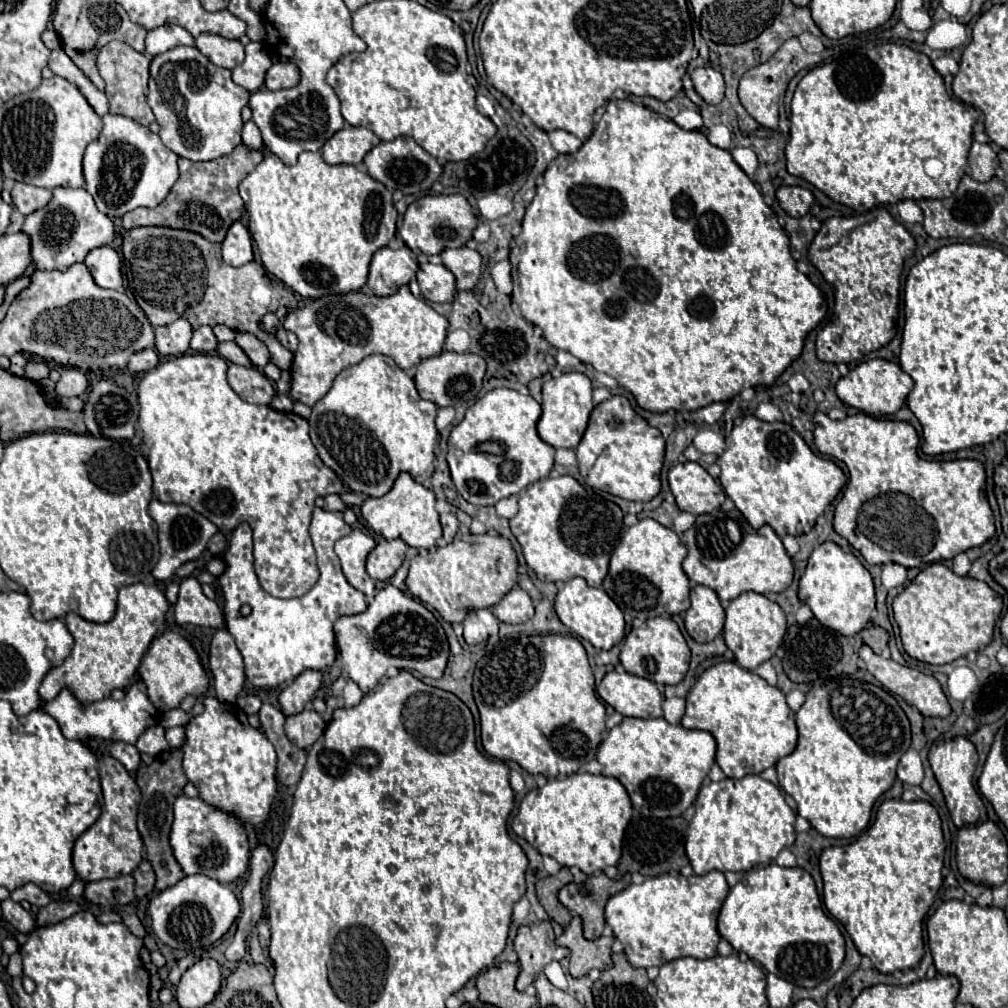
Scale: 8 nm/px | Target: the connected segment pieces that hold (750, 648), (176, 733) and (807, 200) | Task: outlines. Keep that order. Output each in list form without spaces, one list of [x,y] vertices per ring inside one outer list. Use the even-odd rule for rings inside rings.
[[[742,593],[730,601],[726,609],[724,623],[724,641],[728,649],[734,653],[740,667],[754,671],[760,663],[768,661],[782,643],[786,633],[786,615],[778,603],[766,599],[760,593]]]
[[[180,726],[166,729],[165,737],[172,749],[180,749],[182,743],[184,743],[184,731],[180,729]]]
[[[780,187],[776,191],[776,199],[778,199],[780,207],[792,217],[806,215],[810,205],[814,203],[814,195],[802,187]]]

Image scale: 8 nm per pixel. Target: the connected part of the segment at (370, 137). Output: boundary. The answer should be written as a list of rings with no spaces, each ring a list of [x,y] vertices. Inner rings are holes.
[[[346,125],[330,141],[326,141],[322,147],[322,157],[330,165],[358,165],[376,143],[378,139],[370,129]]]

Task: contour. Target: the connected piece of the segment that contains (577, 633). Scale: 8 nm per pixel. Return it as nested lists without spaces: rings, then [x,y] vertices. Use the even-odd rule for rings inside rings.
[[[574,577],[564,583],[556,595],[556,613],[560,621],[572,631],[574,637],[590,641],[598,649],[610,649],[624,637],[624,617],[620,607],[600,587],[588,587],[582,577]]]

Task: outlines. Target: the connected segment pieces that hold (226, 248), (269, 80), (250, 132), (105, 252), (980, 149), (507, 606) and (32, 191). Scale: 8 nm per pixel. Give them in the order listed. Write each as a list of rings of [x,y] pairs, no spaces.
[[[236,221],[226,233],[226,239],[222,241],[222,257],[228,265],[240,267],[248,261],[252,261],[252,239],[248,229]]]
[[[274,63],[266,73],[266,87],[270,91],[288,89],[298,83],[298,69],[294,63]]]
[[[248,121],[244,125],[244,129],[242,129],[242,143],[248,145],[248,147],[252,147],[252,149],[262,151],[262,147],[264,147],[262,145],[262,135],[260,135],[260,129],[256,127],[254,121]]]
[[[104,245],[92,249],[84,259],[88,271],[92,273],[94,281],[102,289],[116,289],[122,291],[122,271],[120,271],[120,257],[118,253]]]
[[[972,143],[970,155],[968,155],[968,165],[970,165],[970,177],[976,181],[990,181],[994,177],[994,171],[998,167],[998,157],[996,151],[988,143]]]
[[[516,585],[502,597],[500,603],[492,607],[492,613],[504,623],[526,623],[534,617],[534,605],[530,595]]]
[[[14,183],[12,187],[12,203],[22,215],[30,215],[48,205],[52,193],[42,187],[34,187],[28,183]]]

